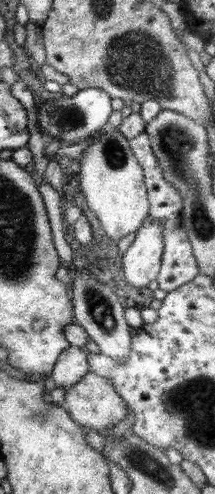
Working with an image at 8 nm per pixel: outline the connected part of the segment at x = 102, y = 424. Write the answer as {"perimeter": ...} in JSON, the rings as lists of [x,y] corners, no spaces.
{"perimeter":[[[86,373],[79,383],[66,390],[63,407],[86,429],[100,432],[125,420],[127,405],[115,391],[112,381]]]}

